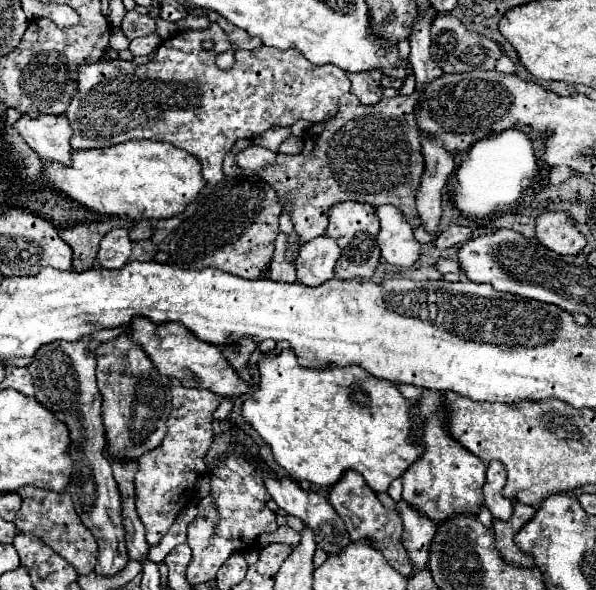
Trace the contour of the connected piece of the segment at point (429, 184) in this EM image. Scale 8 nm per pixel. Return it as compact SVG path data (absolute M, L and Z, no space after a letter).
M421 134L423 158L425 158L425 174L421 176L421 184L417 190L417 212L421 216L423 228L429 234L437 232L441 220L441 190L447 178L453 174L455 160L441 142L433 142L433 138L425 138Z

